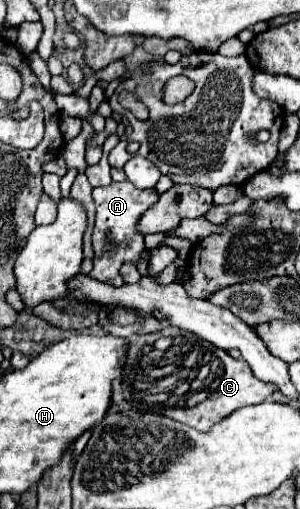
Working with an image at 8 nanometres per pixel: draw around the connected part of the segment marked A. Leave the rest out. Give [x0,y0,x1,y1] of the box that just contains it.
[89,181,161,287]

